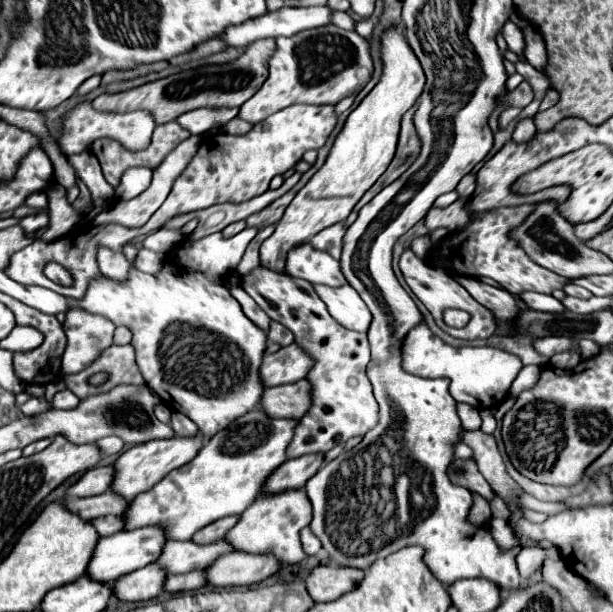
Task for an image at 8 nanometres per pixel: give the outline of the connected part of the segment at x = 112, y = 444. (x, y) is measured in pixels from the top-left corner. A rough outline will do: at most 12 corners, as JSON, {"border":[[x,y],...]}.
{"border":[[106,436],[96,442],[102,454],[118,454],[124,442],[118,436]]}

